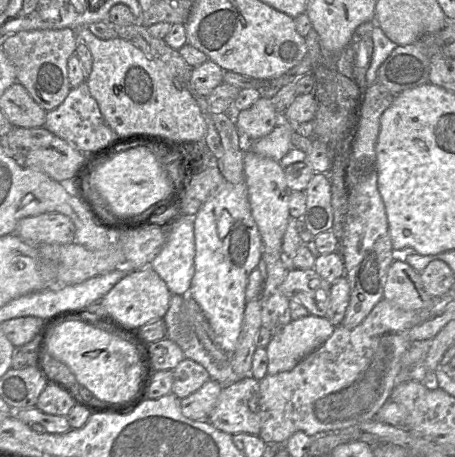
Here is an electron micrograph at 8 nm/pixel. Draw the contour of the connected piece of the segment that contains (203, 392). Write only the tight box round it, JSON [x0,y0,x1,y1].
[181,379,223,420]

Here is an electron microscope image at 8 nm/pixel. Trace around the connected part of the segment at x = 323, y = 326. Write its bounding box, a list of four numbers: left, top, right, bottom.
[266,315,334,374]

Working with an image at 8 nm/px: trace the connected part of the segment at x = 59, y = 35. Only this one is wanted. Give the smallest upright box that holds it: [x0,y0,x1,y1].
[1,28,78,112]

